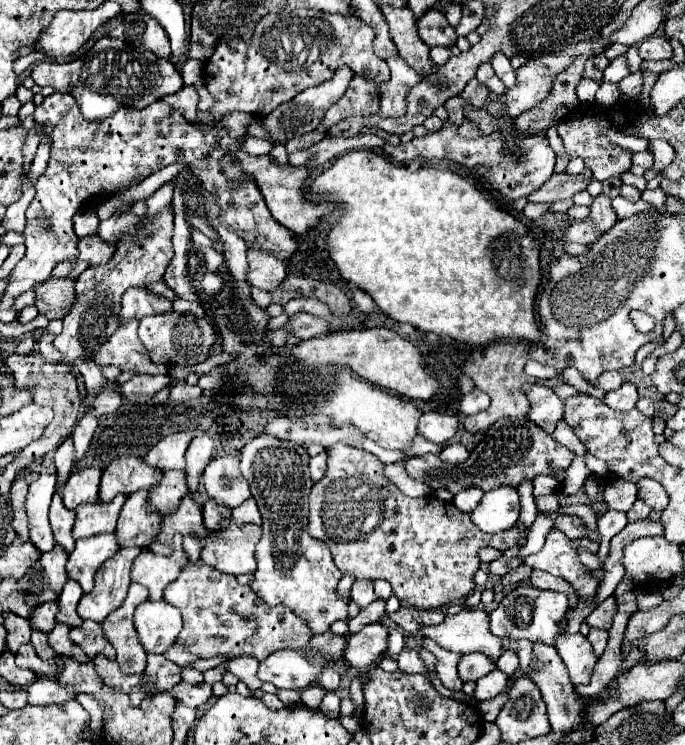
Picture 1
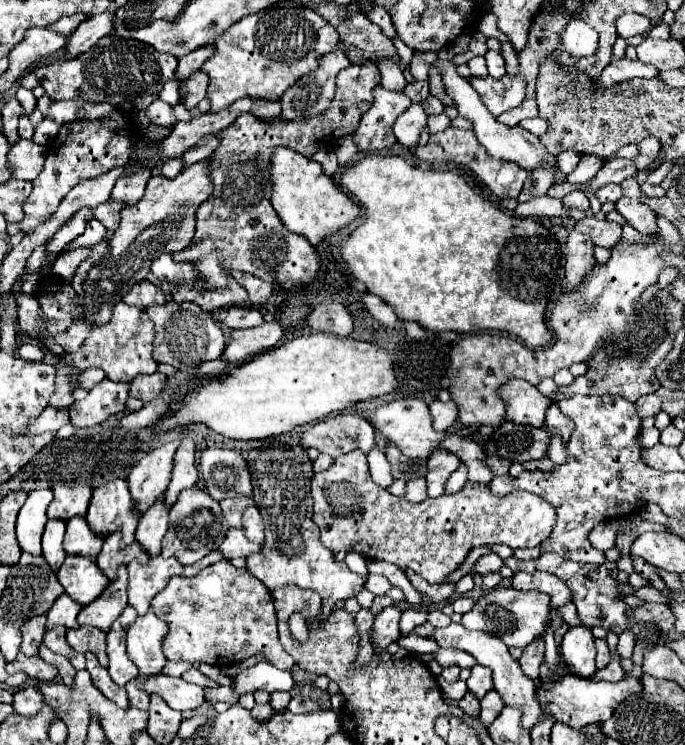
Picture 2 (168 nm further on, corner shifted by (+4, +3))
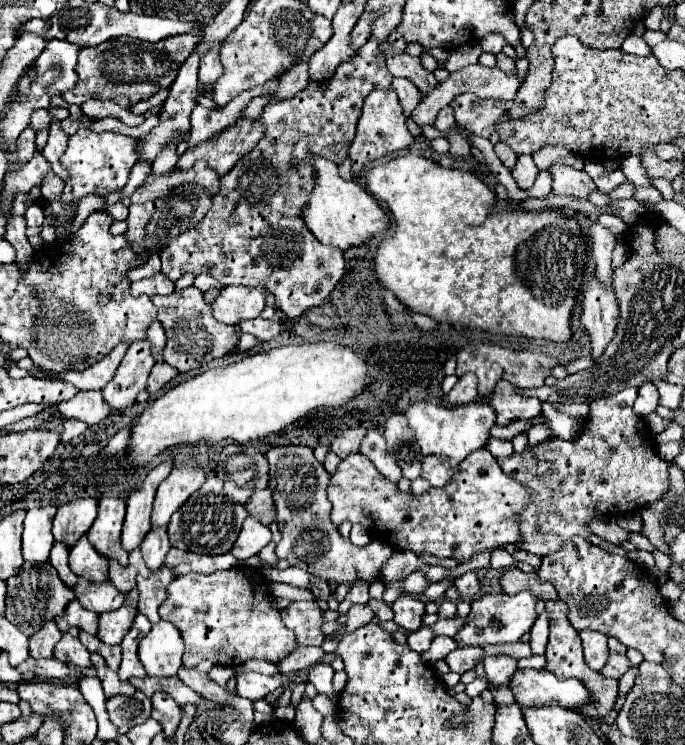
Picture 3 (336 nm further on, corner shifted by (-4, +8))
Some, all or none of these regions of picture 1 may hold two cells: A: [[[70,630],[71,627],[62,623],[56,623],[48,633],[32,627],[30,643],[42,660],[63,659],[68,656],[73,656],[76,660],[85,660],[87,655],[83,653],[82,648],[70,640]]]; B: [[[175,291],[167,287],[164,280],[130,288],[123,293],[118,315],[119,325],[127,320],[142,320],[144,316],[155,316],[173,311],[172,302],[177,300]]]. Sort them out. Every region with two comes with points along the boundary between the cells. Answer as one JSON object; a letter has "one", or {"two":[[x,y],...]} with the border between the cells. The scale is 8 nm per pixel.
{"A":{"two":[[48,633],[48,645],[59,657]]},"B":{"two":[[143,286],[145,290],[155,295],[166,297],[171,302]]}}

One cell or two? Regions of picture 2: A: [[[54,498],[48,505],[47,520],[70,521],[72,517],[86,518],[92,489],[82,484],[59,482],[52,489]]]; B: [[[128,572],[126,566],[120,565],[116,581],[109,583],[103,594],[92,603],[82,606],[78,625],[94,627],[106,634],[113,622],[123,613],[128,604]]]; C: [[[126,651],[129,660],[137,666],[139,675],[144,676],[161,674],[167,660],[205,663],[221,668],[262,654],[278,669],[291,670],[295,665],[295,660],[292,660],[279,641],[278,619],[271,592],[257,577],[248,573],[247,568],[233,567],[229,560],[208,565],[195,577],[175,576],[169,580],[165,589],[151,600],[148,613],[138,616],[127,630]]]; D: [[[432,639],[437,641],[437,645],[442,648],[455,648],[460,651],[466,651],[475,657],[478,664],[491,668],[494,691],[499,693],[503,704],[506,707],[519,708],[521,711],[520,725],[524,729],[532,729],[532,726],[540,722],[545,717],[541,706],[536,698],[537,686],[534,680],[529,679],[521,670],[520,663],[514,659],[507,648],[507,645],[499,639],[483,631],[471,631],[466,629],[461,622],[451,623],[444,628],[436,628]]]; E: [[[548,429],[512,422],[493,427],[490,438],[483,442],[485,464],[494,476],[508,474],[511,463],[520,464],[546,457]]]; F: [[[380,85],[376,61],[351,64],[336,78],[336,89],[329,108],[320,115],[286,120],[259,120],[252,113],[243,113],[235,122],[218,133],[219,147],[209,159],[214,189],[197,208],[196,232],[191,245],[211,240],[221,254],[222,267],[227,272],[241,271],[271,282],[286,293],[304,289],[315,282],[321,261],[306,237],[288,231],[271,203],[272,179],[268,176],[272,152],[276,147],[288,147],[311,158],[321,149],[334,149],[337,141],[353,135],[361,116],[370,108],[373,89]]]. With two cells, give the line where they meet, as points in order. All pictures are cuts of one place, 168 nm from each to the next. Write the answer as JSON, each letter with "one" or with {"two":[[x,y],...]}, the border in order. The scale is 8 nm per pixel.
{"A":"one","B":"one","C":{"two":[[150,607],[167,626],[167,633],[162,641],[161,649],[168,659]]},"D":"one","E":"one","F":"one"}

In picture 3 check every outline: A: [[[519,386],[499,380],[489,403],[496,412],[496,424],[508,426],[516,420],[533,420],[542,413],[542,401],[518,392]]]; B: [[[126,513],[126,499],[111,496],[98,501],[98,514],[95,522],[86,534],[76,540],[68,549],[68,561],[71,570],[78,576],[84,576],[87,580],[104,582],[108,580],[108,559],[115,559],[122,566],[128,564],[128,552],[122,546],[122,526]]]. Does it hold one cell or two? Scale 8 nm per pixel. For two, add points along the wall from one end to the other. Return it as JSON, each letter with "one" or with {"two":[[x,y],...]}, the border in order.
{"A":"one","B":{"two":[[85,535],[95,547],[108,558]]}}

